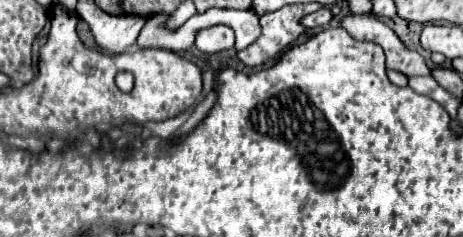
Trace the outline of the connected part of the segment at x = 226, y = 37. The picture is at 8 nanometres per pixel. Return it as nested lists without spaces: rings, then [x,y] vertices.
[[[226,25],[208,27],[196,35],[196,49],[200,49],[202,53],[218,53],[218,51],[234,47],[234,44],[234,31]]]

